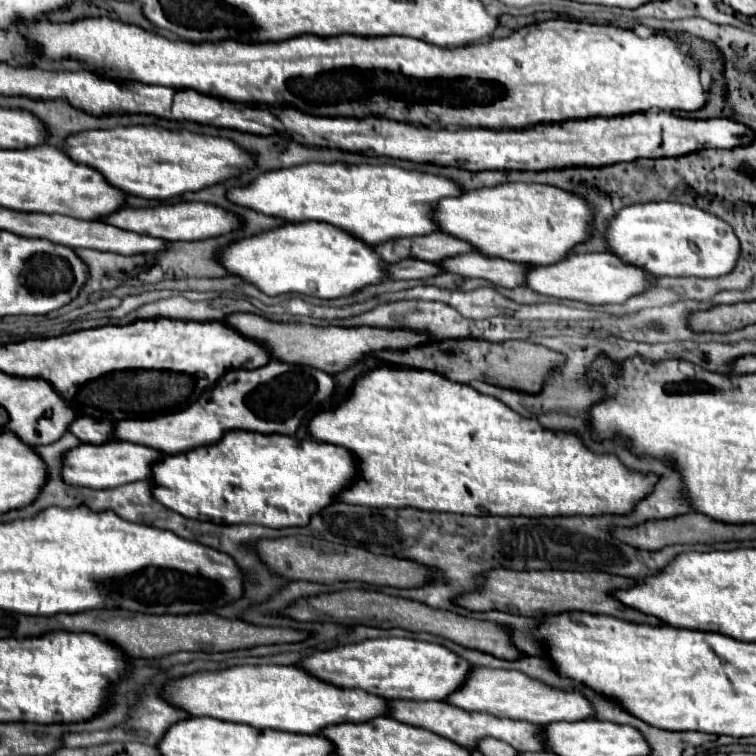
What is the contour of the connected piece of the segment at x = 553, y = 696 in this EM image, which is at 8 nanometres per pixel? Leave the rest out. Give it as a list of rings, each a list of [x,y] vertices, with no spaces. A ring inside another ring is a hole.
[[[473,668],[469,672],[469,678],[461,684],[461,688],[455,694],[449,694],[445,700],[451,706],[463,708],[467,712],[487,712],[491,716],[503,718],[503,716],[519,716],[519,720],[531,722],[531,724],[551,724],[559,720],[575,722],[585,720],[593,716],[593,710],[589,702],[579,692],[561,692],[545,686],[539,680],[531,680],[523,672],[517,670],[493,670],[493,668]],[[545,718],[545,722],[541,722]]]

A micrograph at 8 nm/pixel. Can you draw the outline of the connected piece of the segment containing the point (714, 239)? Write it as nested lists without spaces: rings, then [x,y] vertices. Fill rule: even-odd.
[[[649,202],[621,208],[611,218],[605,240],[611,254],[621,258],[621,262],[637,266],[651,276],[717,278],[733,270],[739,254],[737,236],[727,222],[679,202]]]

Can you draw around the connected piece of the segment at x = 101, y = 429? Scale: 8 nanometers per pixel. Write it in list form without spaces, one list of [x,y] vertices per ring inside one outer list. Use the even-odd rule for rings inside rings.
[[[77,418],[69,432],[73,432],[81,442],[89,442],[89,444],[103,444],[113,440],[113,432],[115,432],[115,424],[109,420],[95,420],[95,418]]]

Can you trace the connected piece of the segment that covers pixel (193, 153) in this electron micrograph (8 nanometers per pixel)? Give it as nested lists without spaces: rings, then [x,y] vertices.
[[[125,126],[111,130],[85,130],[65,138],[61,152],[73,162],[95,168],[105,180],[131,196],[147,200],[169,200],[183,192],[195,192],[215,182],[237,176],[249,168],[249,154],[237,150],[225,138],[201,136],[187,130],[165,130],[159,126]]]

